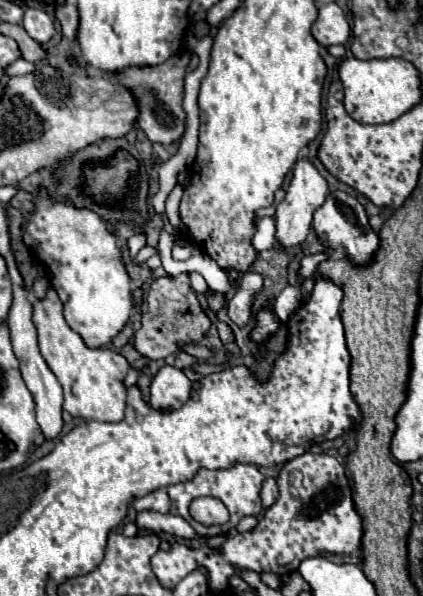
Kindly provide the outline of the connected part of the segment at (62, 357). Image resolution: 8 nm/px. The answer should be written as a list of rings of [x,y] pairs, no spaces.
[[[52,288],[48,290],[44,300],[34,300],[32,320],[38,330],[40,354],[64,388],[64,410],[74,418],[120,422],[126,408],[124,378],[130,368],[128,360],[120,352],[110,348],[88,348],[84,340],[66,324],[62,304]]]

